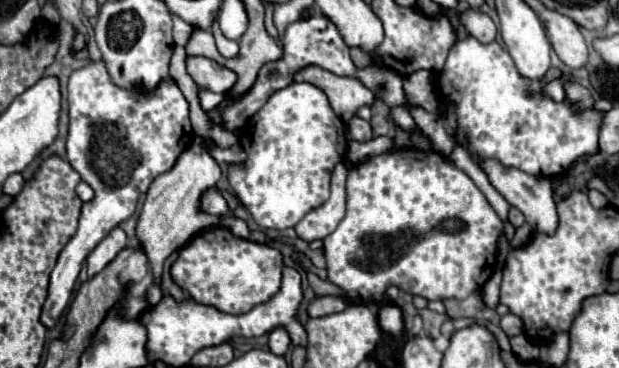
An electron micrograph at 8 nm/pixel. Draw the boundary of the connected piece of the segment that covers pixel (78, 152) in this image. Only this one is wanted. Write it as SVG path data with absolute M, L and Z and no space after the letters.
M91 62L89 66L77 70L71 74L69 78L69 136L67 136L67 160L69 164L81 174L81 180L87 182L93 192L95 198L87 204L83 204L81 210L81 218L79 218L79 228L75 232L75 236L65 244L65 248L59 252L57 264L51 272L49 278L49 290L47 290L47 298L43 304L43 312L39 316L39 322L51 330L55 328L55 324L59 322L59 318L63 316L69 298L71 298L71 290L75 286L75 280L81 272L81 266L85 262L85 258L89 256L89 252L123 220L127 220L137 206L137 200L141 194L147 192L149 184L163 172L171 170L179 158L179 154L193 142L195 134L189 122L189 104L183 96L183 92L179 90L179 86L173 80L163 80L161 86L155 90L155 94L145 96L143 92L137 92L135 96L131 96L131 92L115 86L107 74L105 62Z

